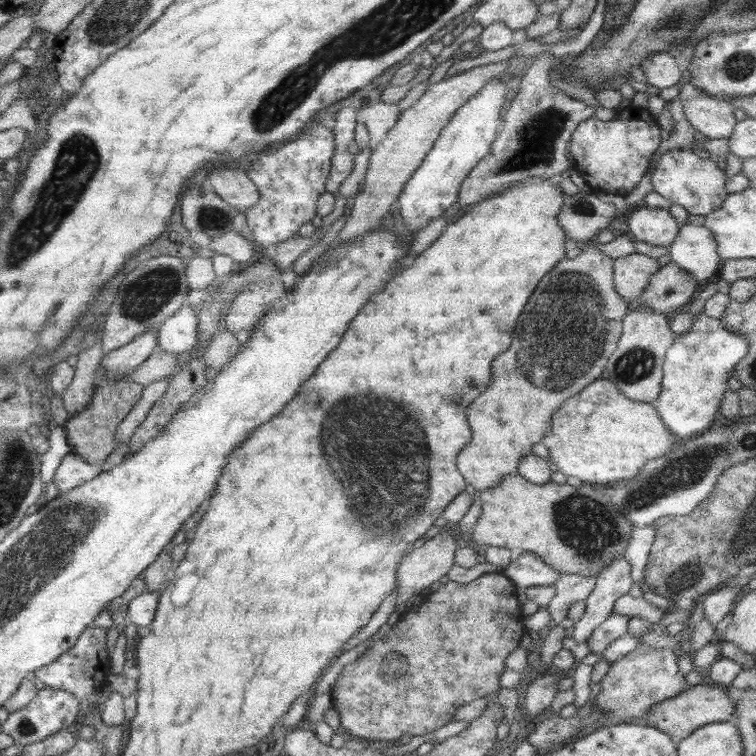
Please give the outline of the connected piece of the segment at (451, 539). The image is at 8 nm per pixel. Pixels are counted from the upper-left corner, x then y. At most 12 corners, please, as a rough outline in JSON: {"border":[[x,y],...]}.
{"border":[[442,528],[404,553],[396,570],[395,607],[446,575],[461,544]]}

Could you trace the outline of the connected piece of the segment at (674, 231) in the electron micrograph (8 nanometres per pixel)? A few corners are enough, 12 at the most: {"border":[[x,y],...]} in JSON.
{"border":[[640,204],[629,219],[635,242],[667,250],[679,232],[664,208]]}

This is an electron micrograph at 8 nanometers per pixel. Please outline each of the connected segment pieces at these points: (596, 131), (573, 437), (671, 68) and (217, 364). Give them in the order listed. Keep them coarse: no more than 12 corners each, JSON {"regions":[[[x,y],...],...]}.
{"regions":[[[656,120],[580,122],[573,169],[595,191],[633,194],[657,152]],[[600,378],[541,443],[562,474],[634,479],[676,438],[652,404]],[[675,53],[650,54],[640,68],[646,84],[677,85],[683,72]],[[222,330],[206,344],[206,367],[220,372],[238,351],[232,331]]]}

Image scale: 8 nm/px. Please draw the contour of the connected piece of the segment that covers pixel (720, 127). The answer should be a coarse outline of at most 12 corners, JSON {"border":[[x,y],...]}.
{"border":[[691,82],[679,93],[686,120],[707,139],[728,139],[731,104]]}

